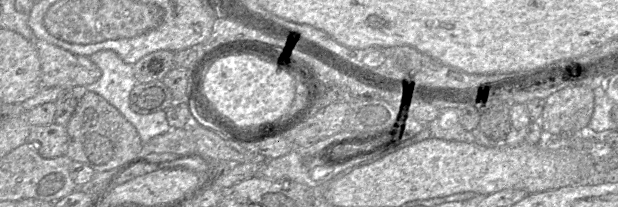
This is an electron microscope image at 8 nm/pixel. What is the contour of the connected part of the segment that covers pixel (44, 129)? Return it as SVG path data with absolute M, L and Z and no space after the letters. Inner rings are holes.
M58 124L30 126L28 143L38 142L38 153L44 158L55 158L66 155L67 151L66 126Z

